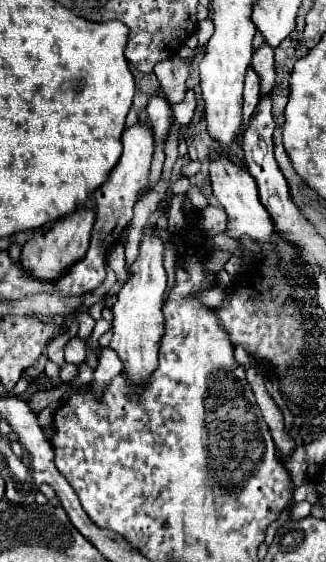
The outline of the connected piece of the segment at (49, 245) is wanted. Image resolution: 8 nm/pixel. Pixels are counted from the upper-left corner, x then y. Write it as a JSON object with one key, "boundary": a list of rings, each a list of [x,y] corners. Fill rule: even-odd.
{"boundary":[[[80,208],[74,214],[68,214],[60,220],[56,220],[50,228],[38,228],[32,238],[22,246],[20,264],[24,268],[32,270],[40,280],[54,280],[58,278],[68,266],[84,258],[90,242],[90,230],[94,226],[94,210],[92,208]]]}

